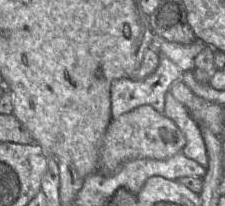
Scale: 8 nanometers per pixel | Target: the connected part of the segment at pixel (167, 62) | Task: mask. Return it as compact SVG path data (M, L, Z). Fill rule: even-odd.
M160 50L158 51L159 65L148 77L120 78L112 82L112 118L117 118L141 105L150 105L157 112L164 113L165 95L173 83L182 78L184 72Z

